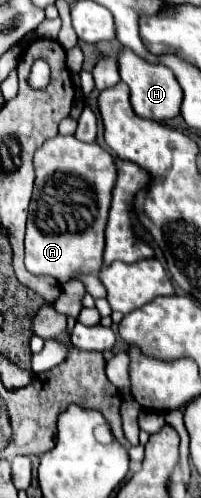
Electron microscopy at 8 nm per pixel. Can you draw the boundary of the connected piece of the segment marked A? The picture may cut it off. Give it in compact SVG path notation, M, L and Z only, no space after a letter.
M62 136L46 140L34 156L36 182L30 202L30 216L26 226L26 256L24 264L32 274L48 274L60 284L68 282L72 274L96 274L102 268L104 230L108 222L108 210L112 202L112 188L116 184L114 158L100 144L86 144L74 136Z

